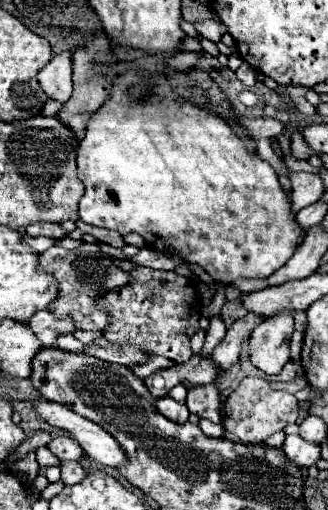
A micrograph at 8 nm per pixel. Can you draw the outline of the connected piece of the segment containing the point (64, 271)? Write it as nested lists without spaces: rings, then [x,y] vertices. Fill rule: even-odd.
[[[52,246],[44,254],[40,254],[40,270],[52,272],[56,276],[56,280],[60,282],[58,298],[48,308],[58,318],[70,314],[80,330],[104,330],[112,318],[110,318],[108,310],[98,306],[98,300],[106,292],[134,282],[134,278],[128,272],[114,266],[114,260],[98,258],[98,256],[78,256],[74,250],[66,250],[62,246]]]

